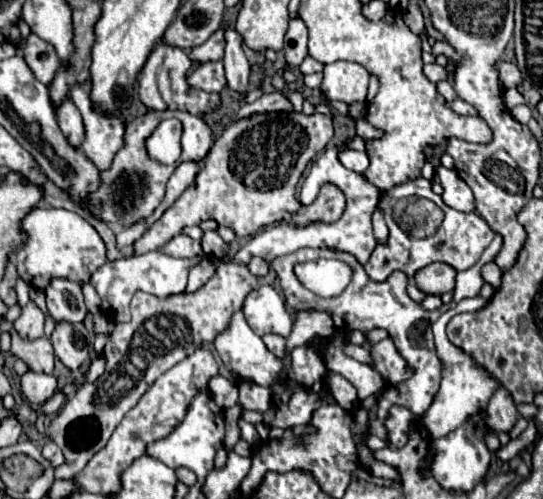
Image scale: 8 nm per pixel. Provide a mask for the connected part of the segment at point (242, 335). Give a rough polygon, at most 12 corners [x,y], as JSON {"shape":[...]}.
{"shape":[[242,311],[216,337],[230,373],[270,385],[288,401],[284,383],[274,383],[282,361],[250,329]]}

